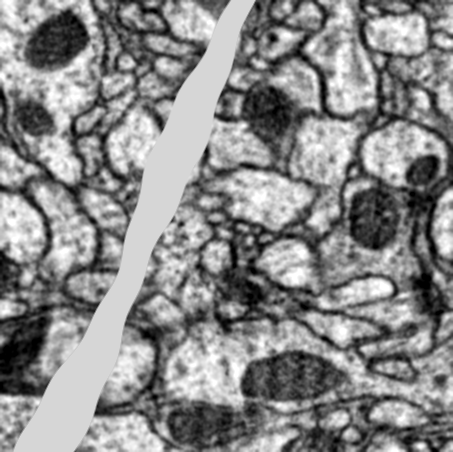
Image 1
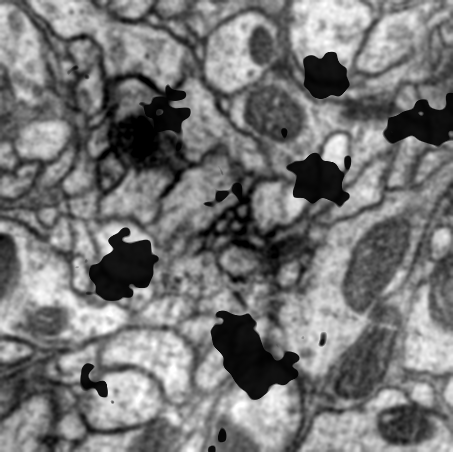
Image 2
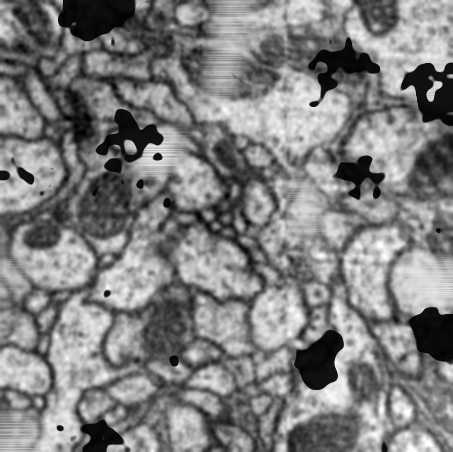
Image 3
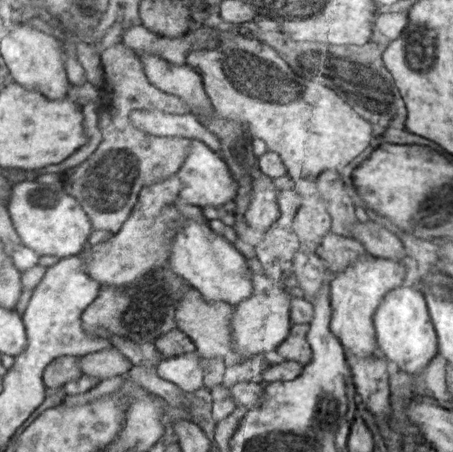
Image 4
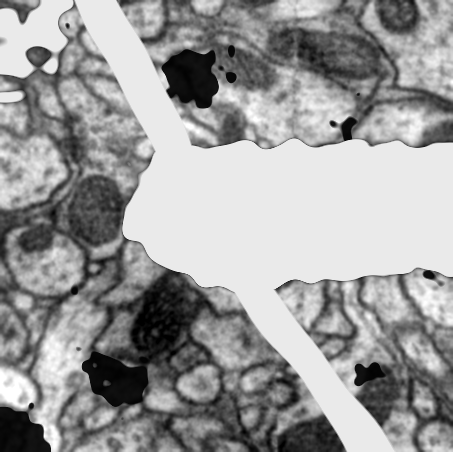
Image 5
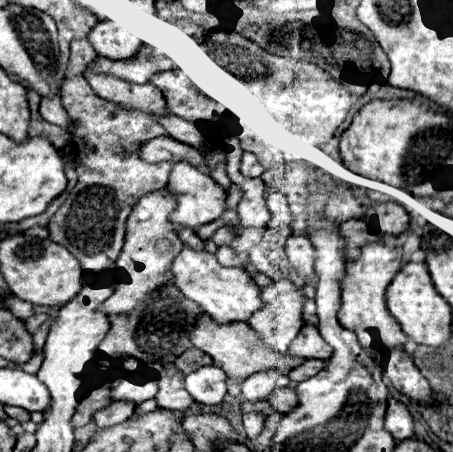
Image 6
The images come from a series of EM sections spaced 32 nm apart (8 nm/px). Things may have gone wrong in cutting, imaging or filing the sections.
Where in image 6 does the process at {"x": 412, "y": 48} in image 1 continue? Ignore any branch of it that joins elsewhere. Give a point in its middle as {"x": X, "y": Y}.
{"x": 18, "y": 389}

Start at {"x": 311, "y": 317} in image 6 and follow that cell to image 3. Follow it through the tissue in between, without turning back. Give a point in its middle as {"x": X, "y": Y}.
{"x": 316, "y": 295}

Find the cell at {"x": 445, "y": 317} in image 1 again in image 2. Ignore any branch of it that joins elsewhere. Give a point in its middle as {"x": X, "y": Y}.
{"x": 405, "y": 101}

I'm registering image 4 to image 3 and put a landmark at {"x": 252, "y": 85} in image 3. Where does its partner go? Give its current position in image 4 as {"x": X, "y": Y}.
{"x": 281, "y": 93}

